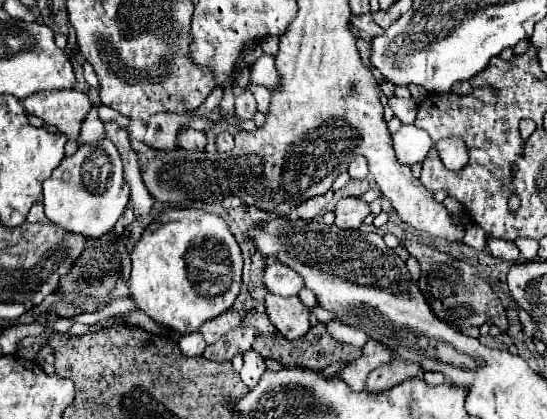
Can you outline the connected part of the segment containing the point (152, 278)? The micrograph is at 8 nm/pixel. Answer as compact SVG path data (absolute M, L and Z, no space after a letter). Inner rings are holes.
M166 209L144 229L132 251L132 273L128 281L130 295L154 321L178 331L180 335L188 335L198 331L204 321L210 321L232 307L240 293L242 267L244 259L240 247L220 215L198 209Z

